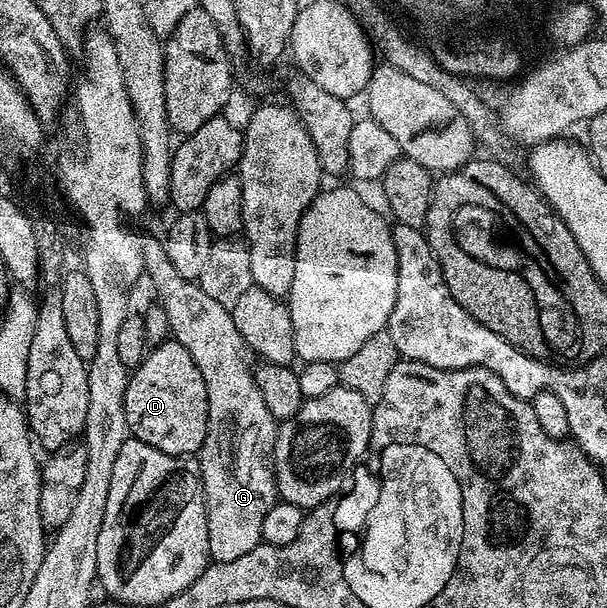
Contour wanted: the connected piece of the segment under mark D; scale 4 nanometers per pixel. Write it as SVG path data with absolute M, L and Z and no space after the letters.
M172 337L146 352L142 364L130 371L124 393L124 413L130 435L169 455L194 457L204 445L208 425L208 393L192 353Z

